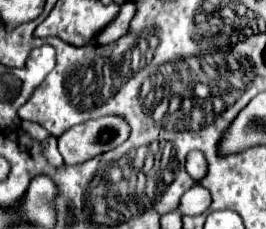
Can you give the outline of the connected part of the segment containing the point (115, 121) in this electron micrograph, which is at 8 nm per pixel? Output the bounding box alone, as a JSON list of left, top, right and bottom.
[58,116,130,166]

